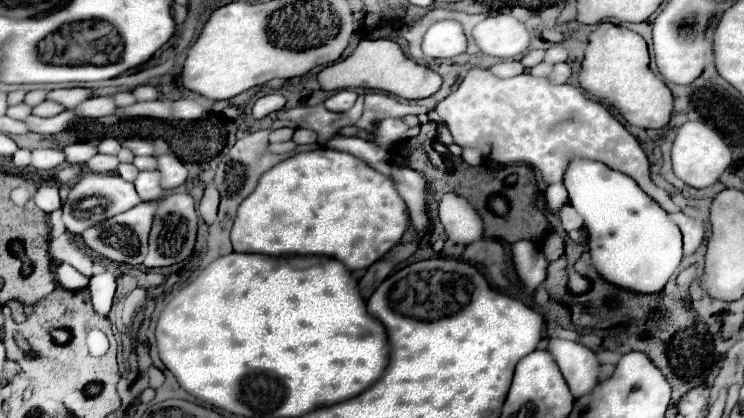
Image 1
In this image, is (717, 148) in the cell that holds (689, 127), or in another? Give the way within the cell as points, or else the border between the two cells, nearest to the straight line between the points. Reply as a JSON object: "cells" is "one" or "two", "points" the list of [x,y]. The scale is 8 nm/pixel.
{"cells":"one","points":[[704,133]]}

